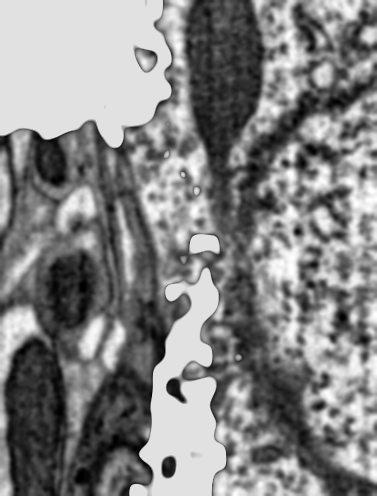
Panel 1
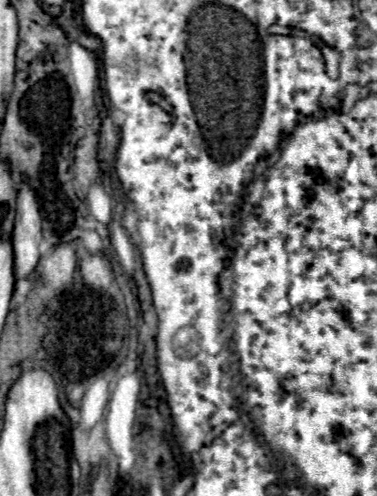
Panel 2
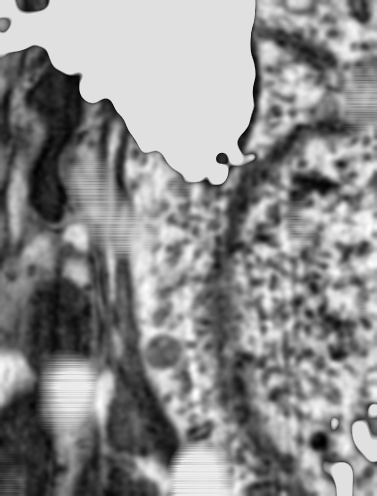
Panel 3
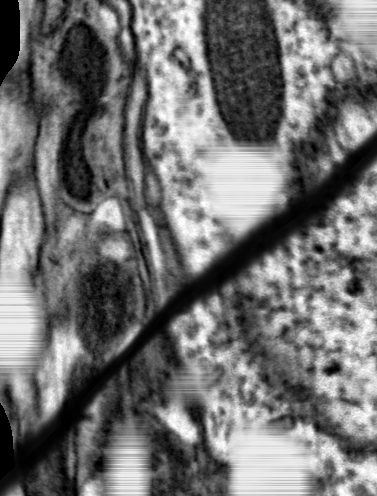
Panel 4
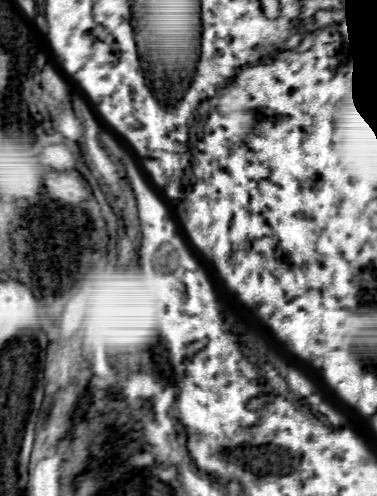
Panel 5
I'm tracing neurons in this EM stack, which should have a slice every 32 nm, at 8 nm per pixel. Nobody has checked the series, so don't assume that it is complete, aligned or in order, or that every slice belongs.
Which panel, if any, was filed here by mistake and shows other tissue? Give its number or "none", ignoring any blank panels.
none

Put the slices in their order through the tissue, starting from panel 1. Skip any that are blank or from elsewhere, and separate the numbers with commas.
1, 4, 3, 5, 2

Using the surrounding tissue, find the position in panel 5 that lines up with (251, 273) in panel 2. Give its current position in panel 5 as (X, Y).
(198, 210)

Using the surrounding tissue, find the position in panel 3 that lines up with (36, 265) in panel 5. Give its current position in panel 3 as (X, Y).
(39, 340)

